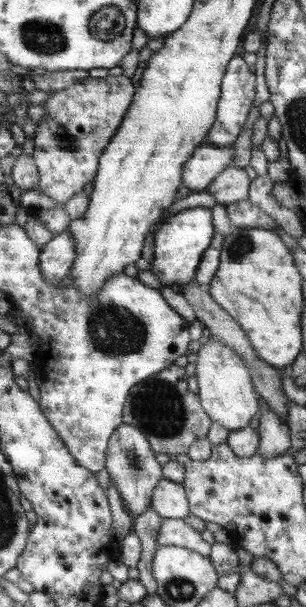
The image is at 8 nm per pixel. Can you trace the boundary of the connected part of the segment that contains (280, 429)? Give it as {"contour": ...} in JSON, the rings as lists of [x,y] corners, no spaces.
{"contour":[[[272,411],[259,414],[256,431],[259,436],[258,455],[270,458],[289,452],[289,428],[286,424],[282,424],[277,414]]]}

